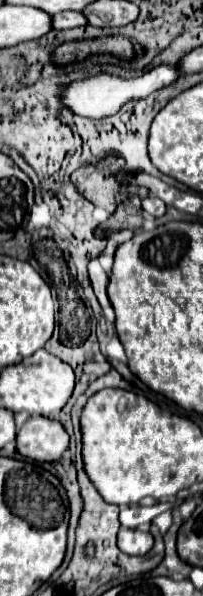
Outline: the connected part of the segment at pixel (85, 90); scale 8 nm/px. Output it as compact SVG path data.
M159 65L155 69L151 69L149 73L141 75L141 77L133 77L133 79L121 79L121 77L113 77L113 75L99 75L99 77L87 77L81 81L71 83L65 91L63 91L63 103L75 111L77 115L83 117L91 117L91 119L101 119L105 115L113 115L119 111L119 107L123 103L127 103L129 99L135 97L145 97L161 87L167 87L171 83L175 83L179 79L179 69L177 65Z

